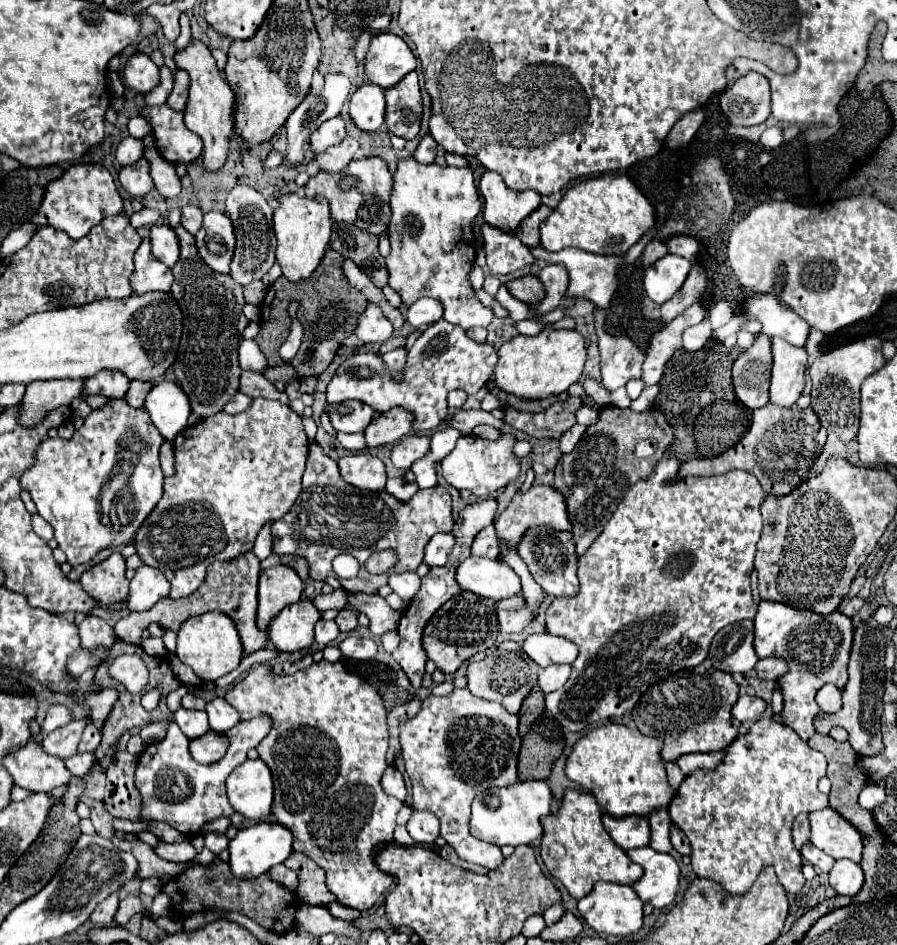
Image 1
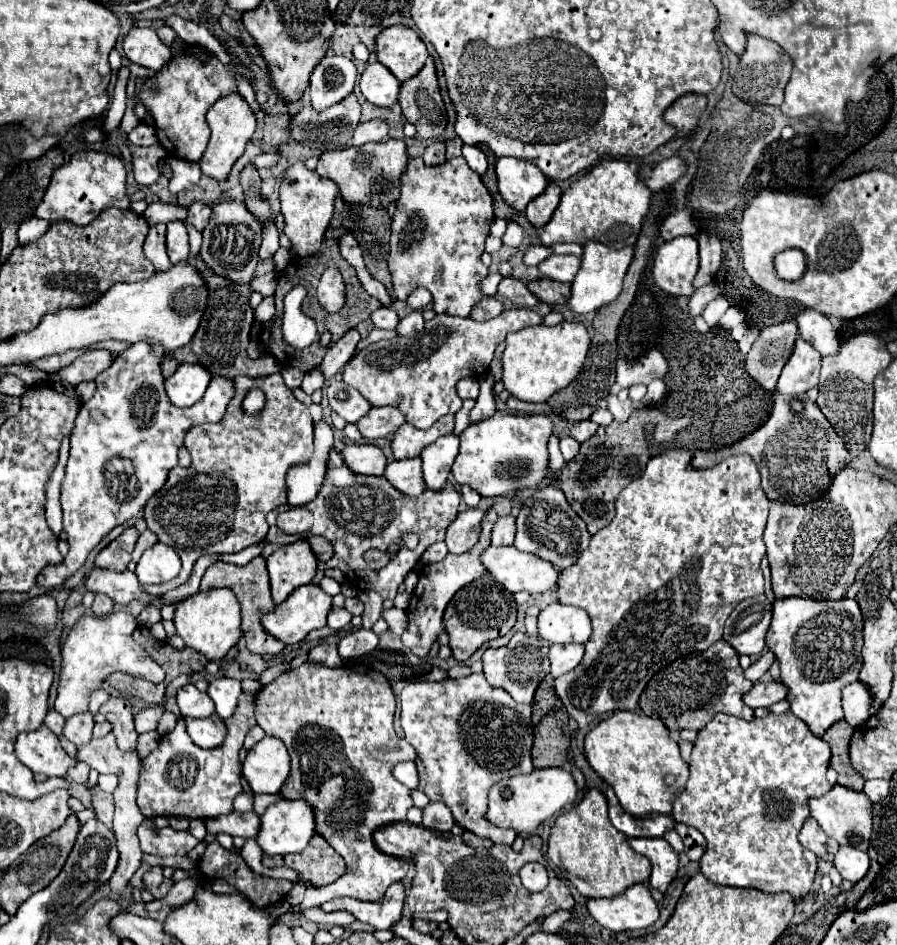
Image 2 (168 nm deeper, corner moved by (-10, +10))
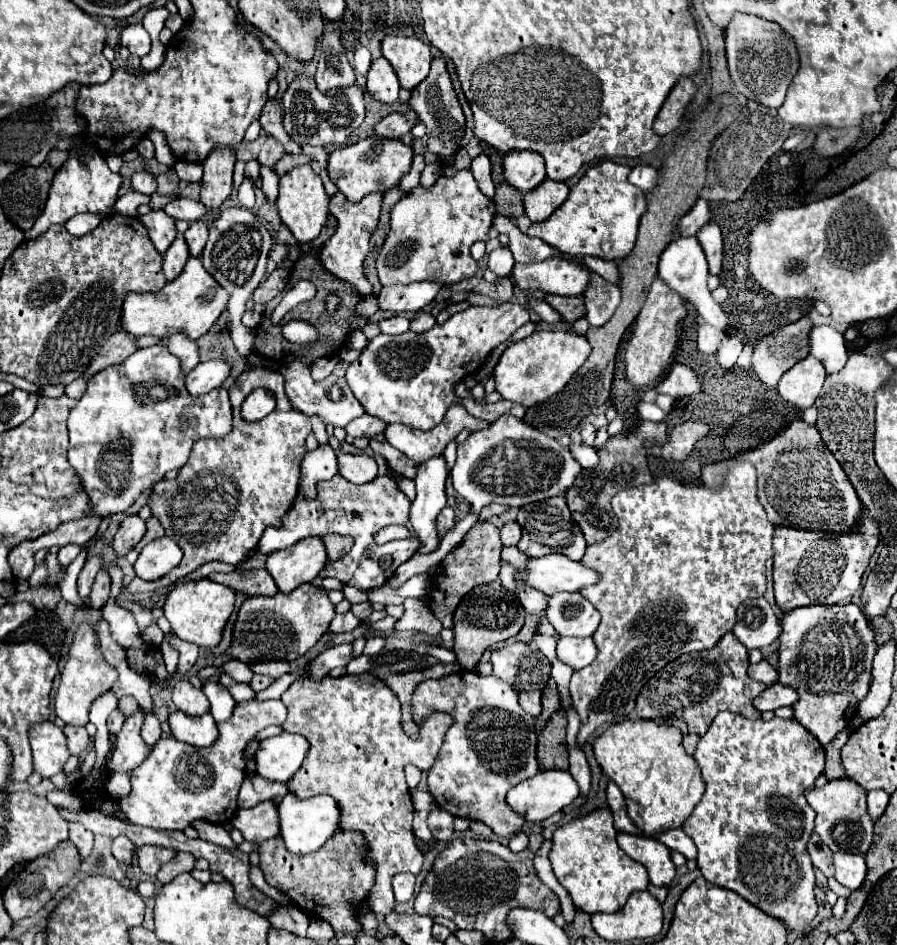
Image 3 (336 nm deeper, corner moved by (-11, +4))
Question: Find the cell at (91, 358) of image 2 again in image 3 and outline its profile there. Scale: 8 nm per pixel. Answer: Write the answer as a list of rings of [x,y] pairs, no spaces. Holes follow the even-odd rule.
[[[118,330],[116,334],[112,334],[108,338],[108,342],[102,346],[100,354],[92,360],[90,368],[86,370],[84,378],[92,378],[98,370],[104,370],[108,366],[114,366],[114,364],[120,364],[122,360],[126,360],[130,354],[134,354],[138,350],[136,346],[136,338],[132,338],[132,334],[124,334],[124,330]]]

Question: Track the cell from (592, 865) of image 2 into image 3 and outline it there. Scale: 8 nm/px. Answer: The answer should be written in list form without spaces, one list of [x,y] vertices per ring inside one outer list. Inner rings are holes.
[[[598,808],[582,818],[562,824],[552,840],[554,846],[548,858],[556,880],[566,888],[574,906],[582,912],[596,914],[620,910],[634,890],[646,890],[650,884],[646,868],[626,856],[626,852],[616,844],[616,830],[608,808]]]

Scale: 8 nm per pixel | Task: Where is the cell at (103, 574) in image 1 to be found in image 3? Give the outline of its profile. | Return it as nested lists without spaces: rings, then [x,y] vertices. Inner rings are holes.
[[[128,516],[114,538],[114,552],[116,556],[126,556],[144,536],[146,532],[146,522],[140,516]]]

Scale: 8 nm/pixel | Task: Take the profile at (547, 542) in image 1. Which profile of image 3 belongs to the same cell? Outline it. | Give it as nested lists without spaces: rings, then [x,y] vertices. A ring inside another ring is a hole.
[[[556,496],[556,498],[522,506],[518,512],[518,524],[522,526],[522,540],[518,542],[518,548],[530,558],[540,558],[540,556],[554,554],[554,552],[562,552],[572,560],[580,560],[584,556],[586,540],[582,536],[580,526],[570,516],[564,496]]]

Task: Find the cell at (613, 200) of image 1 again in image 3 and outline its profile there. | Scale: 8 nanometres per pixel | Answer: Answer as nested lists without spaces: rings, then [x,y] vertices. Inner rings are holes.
[[[612,160],[590,166],[578,184],[570,190],[566,202],[554,210],[554,214],[528,228],[528,236],[536,236],[552,248],[582,258],[598,256],[604,260],[624,258],[636,242],[638,222],[646,208],[646,196],[640,188],[628,182],[630,166],[616,164]]]

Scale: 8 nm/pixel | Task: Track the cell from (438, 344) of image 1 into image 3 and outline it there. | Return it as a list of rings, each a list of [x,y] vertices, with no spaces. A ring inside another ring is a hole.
[[[498,302],[494,306],[468,306],[462,312],[456,312],[442,326],[434,326],[428,332],[416,334],[412,330],[386,336],[378,334],[362,350],[360,358],[354,360],[346,370],[346,380],[370,416],[384,420],[386,424],[400,422],[410,428],[430,430],[438,426],[452,402],[462,402],[473,416],[489,422],[503,414],[512,414],[522,420],[526,409],[508,400],[494,404],[483,404],[470,399],[454,396],[452,388],[464,376],[478,370],[486,356],[504,340],[512,336],[522,324],[530,322],[528,310],[514,302]]]

